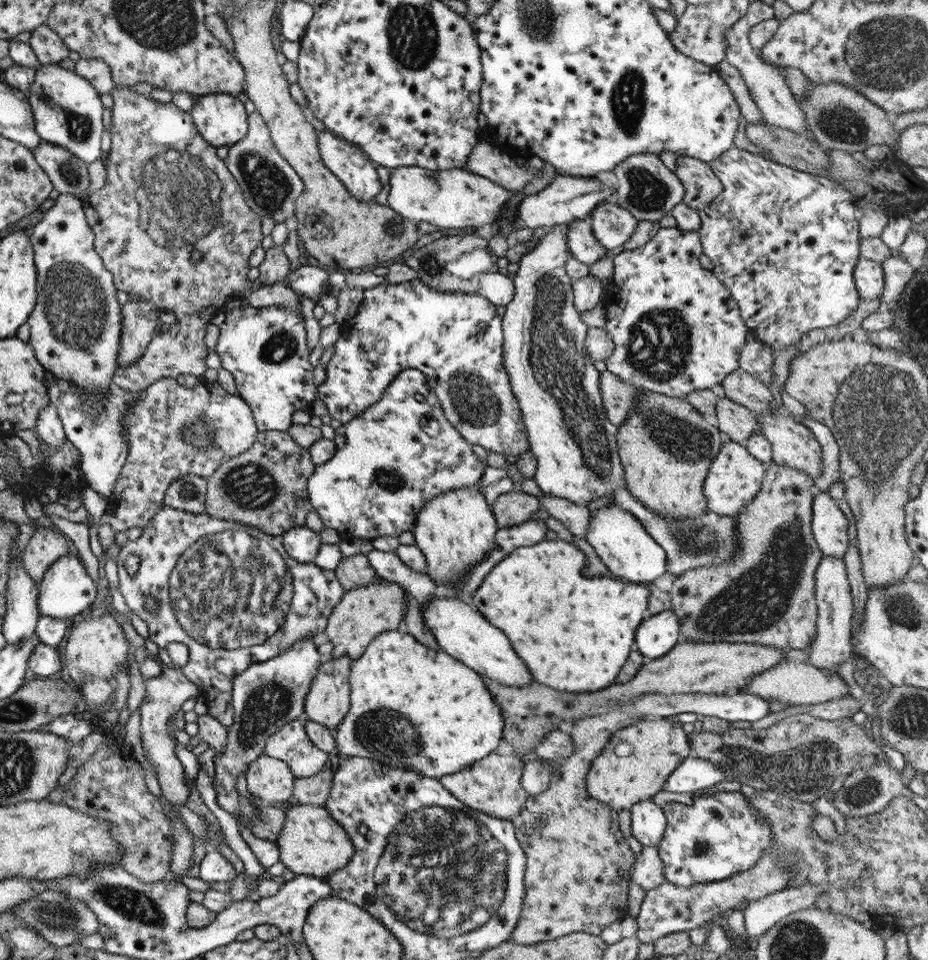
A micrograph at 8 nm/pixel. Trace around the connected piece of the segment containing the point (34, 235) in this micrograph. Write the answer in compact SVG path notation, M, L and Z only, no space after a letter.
M59 194L53 201L53 205L43 213L43 217L33 225L31 234L29 234L29 242L33 248L33 264L37 270L36 274L36 302L31 310L31 314L26 321L29 326L28 343L33 348L35 359L46 373L51 373L55 377L67 379L68 384L78 386L82 392L86 392L88 396L92 396L94 400L100 398L100 394L104 394L108 385L117 378L116 355L118 352L118 337L120 334L121 310L120 305L115 298L116 288L113 286L112 274L101 264L101 258L97 256L93 246L93 232L87 224L84 216L82 201L71 196L71 194Z

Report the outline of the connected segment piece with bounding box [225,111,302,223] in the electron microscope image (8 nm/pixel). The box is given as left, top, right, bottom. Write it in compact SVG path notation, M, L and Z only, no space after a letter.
M253 111L246 116L246 124L248 130L245 136L228 147L225 166L237 182L245 204L255 214L261 218L271 218L275 223L283 222L294 214L295 199L302 191L301 179L275 150L261 116Z

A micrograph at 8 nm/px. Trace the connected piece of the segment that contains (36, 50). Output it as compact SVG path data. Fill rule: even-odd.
M45 23L30 32L28 45L39 65L57 64L63 58L67 58L70 51Z

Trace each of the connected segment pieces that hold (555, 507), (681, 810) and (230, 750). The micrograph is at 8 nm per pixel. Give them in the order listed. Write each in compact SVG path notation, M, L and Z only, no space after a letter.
M543 494L539 497L539 507L551 518L559 520L573 535L585 539L585 529L589 523L589 510L586 505L575 504L565 498Z
M717 791L703 796L693 794L691 804L667 802L660 810L666 824L661 841L656 845L664 867L666 881L677 887L691 887L706 883L717 883L747 871L770 847L770 829L764 819L751 809L740 791Z
M307 635L307 637L299 637L297 641L293 641L293 645L289 645L287 649L283 649L281 653L269 660L250 664L242 673L232 678L232 719L231 725L226 727L225 748L223 752L215 753L211 758L214 763L214 775L212 778L212 786L217 793L217 804L226 812L232 815L232 818L240 818L238 814L239 794L235 788L236 778L240 774L245 774L247 764L255 760L257 756L263 754L265 739L269 738L274 732L277 732L281 726L287 724L291 720L295 720L303 715L304 700L309 691L311 680L317 674L317 666L324 660L323 656L317 651L320 635Z

